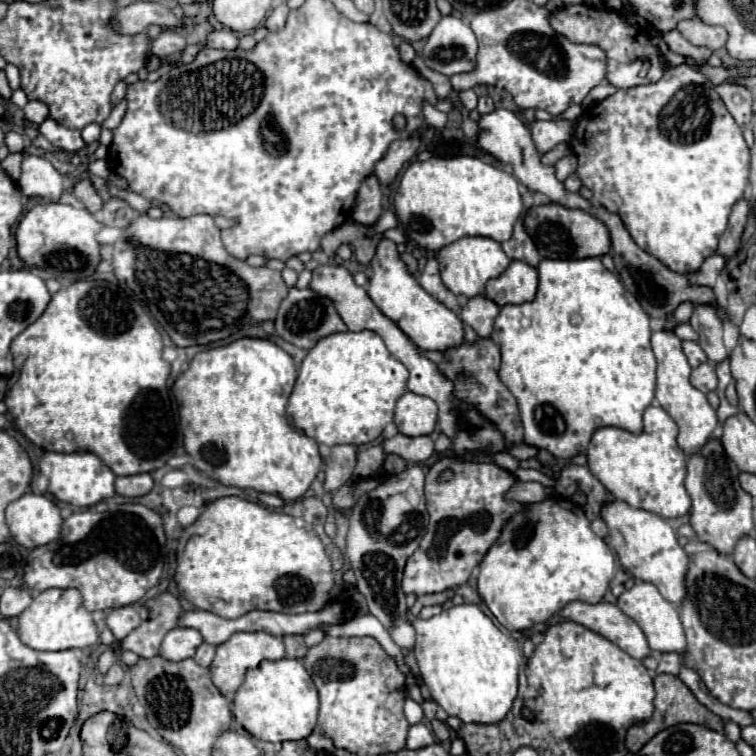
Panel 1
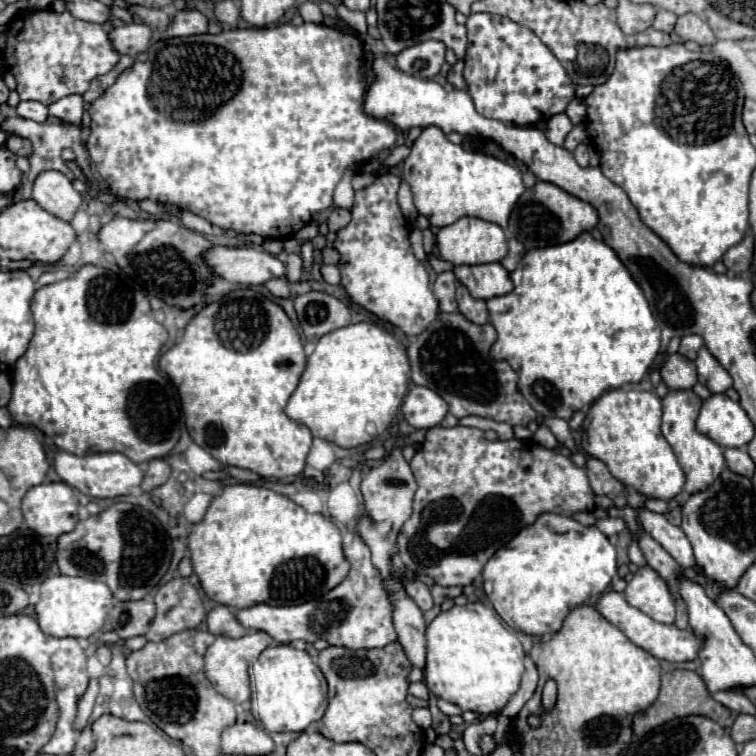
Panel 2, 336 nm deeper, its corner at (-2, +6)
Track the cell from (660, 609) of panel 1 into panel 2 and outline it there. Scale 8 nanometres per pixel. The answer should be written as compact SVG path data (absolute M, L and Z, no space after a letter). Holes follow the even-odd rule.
M641 567L623 591L629 605L643 611L657 623L671 625L675 621L675 603L665 581L651 567Z

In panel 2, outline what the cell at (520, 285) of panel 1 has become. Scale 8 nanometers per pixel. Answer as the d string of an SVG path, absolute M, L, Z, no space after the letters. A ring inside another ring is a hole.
M501 263L461 265L461 267L455 267L453 273L477 299L487 301L513 291L513 281L509 277L509 271Z

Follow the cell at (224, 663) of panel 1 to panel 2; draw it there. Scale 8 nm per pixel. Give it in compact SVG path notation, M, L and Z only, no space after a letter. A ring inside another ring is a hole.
M251 631L239 639L231 639L231 637L217 637L213 641L213 645L209 645L207 653L205 653L205 675L211 681L211 685L217 689L217 693L221 693L223 697L235 701L235 703L245 703L249 701L249 663L255 661L269 645L273 643L273 639L263 633L263 631Z

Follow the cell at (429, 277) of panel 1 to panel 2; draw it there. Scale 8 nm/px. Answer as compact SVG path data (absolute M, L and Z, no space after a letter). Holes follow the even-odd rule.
M443 271L437 275L433 283L433 293L439 301L439 309L445 313L455 313L457 311L457 301L455 301L455 275L453 271Z

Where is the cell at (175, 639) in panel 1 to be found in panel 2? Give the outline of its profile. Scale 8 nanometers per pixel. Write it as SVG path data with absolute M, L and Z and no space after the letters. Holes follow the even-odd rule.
M219 605L207 613L207 629L213 635L223 635L223 637L243 637L245 635L245 629L235 621L233 609L225 605Z

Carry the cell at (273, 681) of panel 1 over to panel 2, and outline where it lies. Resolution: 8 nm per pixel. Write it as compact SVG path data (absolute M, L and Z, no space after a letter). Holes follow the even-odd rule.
M273 645L267 647L259 659L251 667L251 713L267 731L305 731L313 721L323 717L328 704L325 701L321 679L319 679L319 667L311 661L311 657L305 651L297 651L291 645Z

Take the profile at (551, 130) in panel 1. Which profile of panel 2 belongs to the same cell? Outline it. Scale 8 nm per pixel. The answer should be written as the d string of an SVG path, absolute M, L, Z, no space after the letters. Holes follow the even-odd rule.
M559 113L559 115L553 115L549 121L547 121L547 129L545 129L545 135L551 143L555 145L563 145L563 139L565 135L573 129L571 121L567 119L565 113Z

